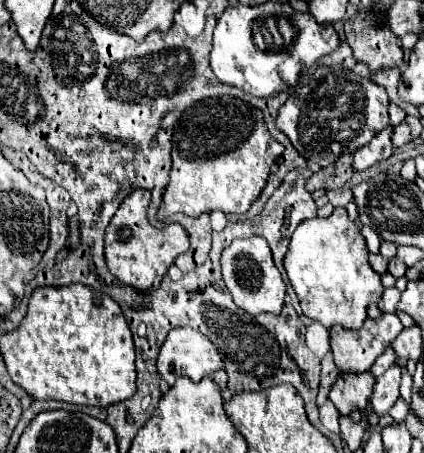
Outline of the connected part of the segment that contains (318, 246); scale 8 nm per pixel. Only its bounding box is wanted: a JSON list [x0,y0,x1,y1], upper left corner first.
[283,207,383,329]

